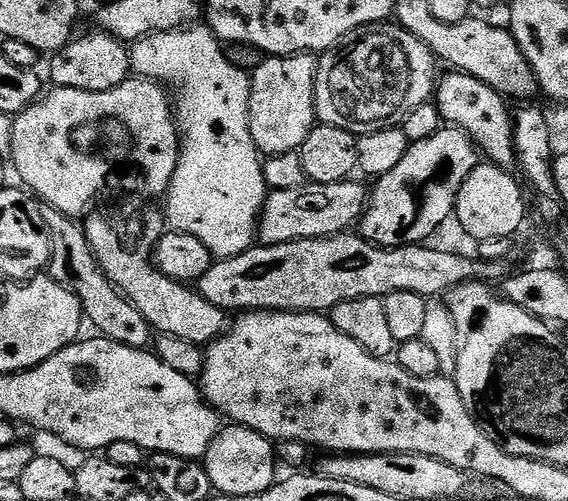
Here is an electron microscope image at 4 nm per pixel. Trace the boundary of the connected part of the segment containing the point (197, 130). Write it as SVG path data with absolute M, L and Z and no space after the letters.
M186 28L184 30L172 30L171 32L163 32L162 34L152 34L150 38L140 38L138 42L132 43L129 50L129 64L132 73L138 78L148 78L166 88L172 86L181 86L181 95L175 98L175 117L179 127L181 136L181 155L177 161L177 168L173 173L173 179L169 185L169 193L165 210L163 209L163 217L170 231L186 234L187 236L195 236L201 243L207 244L207 248L213 254L214 259L234 258L243 252L247 252L255 244L258 237L257 224L261 216L261 210L265 206L265 196L267 187L265 177L263 176L263 158L257 149L255 140L251 140L251 128L249 127L249 97L251 96L250 75L245 74L232 62L231 59L225 58L222 43L208 28Z

